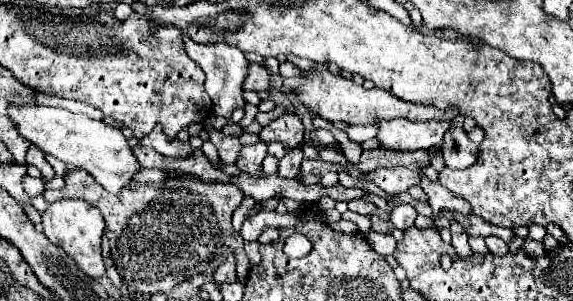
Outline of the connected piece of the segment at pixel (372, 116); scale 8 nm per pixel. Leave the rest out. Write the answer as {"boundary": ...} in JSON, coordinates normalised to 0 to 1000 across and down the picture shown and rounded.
{"boundary":[[[551,216],[548,229],[541,229],[538,243],[531,243],[531,256],[538,262],[527,289],[517,296],[517,322],[524,342],[531,342],[534,355],[541,355],[548,375],[555,375],[558,389],[579,402],[579,409],[611,409],[611,415],[639,415],[639,409],[656,409],[660,395],[716,395],[716,402],[754,402],[754,395],[782,395],[789,402],[792,389],[803,389],[803,362],[799,355],[785,355],[785,362],[764,362],[757,349],[723,349],[702,329],[691,329],[684,309],[670,302],[670,296],[635,296],[632,282],[621,282],[600,256],[583,256],[569,216]]]}

